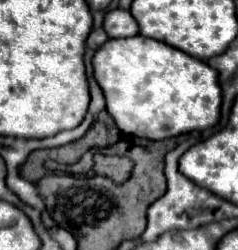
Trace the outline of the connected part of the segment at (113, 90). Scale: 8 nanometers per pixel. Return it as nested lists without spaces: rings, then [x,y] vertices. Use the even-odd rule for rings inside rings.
[[[140,34],[132,38],[108,40],[94,54],[92,68],[94,68],[94,78],[106,98],[106,110],[122,134],[140,136],[148,140],[164,140],[164,138],[172,138],[172,136],[186,134],[192,130],[210,128],[220,118],[222,90],[218,88],[216,72],[206,62],[192,58],[164,42],[144,38]]]

